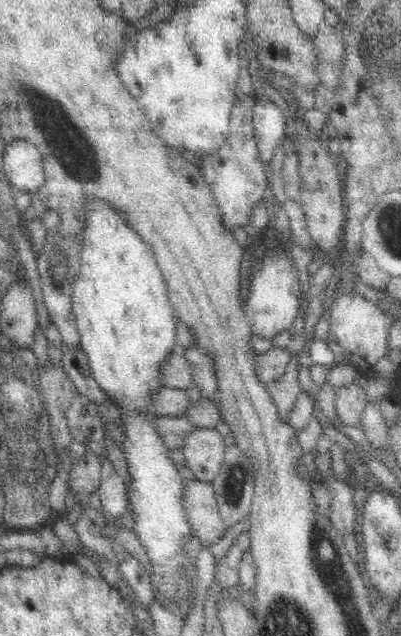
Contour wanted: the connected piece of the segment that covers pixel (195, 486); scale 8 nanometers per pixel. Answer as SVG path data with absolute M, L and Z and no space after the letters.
M188 480L181 493L181 504L187 524L191 528L191 535L195 536L202 546L211 546L223 537L225 528L210 483Z

